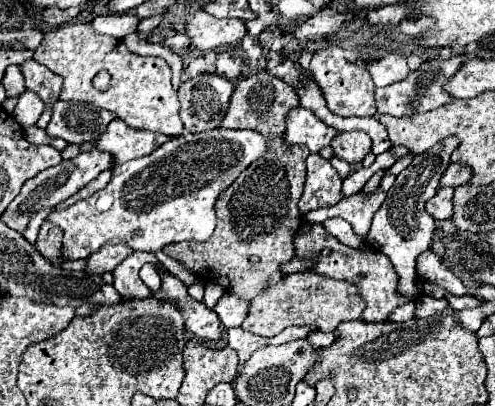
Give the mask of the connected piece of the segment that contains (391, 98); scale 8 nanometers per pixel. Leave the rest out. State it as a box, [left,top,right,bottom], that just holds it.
[375,54,465,118]

